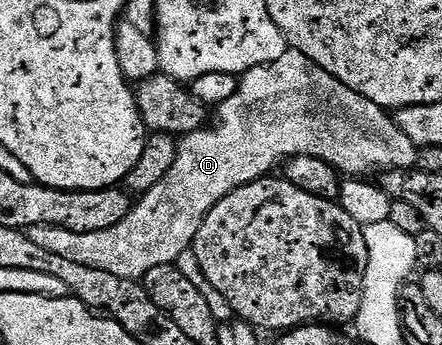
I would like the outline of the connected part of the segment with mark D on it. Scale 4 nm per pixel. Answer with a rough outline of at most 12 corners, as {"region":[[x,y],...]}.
{"region":[[308,55],[241,74],[218,129],[108,231],[25,230],[142,281],[212,207],[296,155],[362,179],[411,170],[393,116]]}

